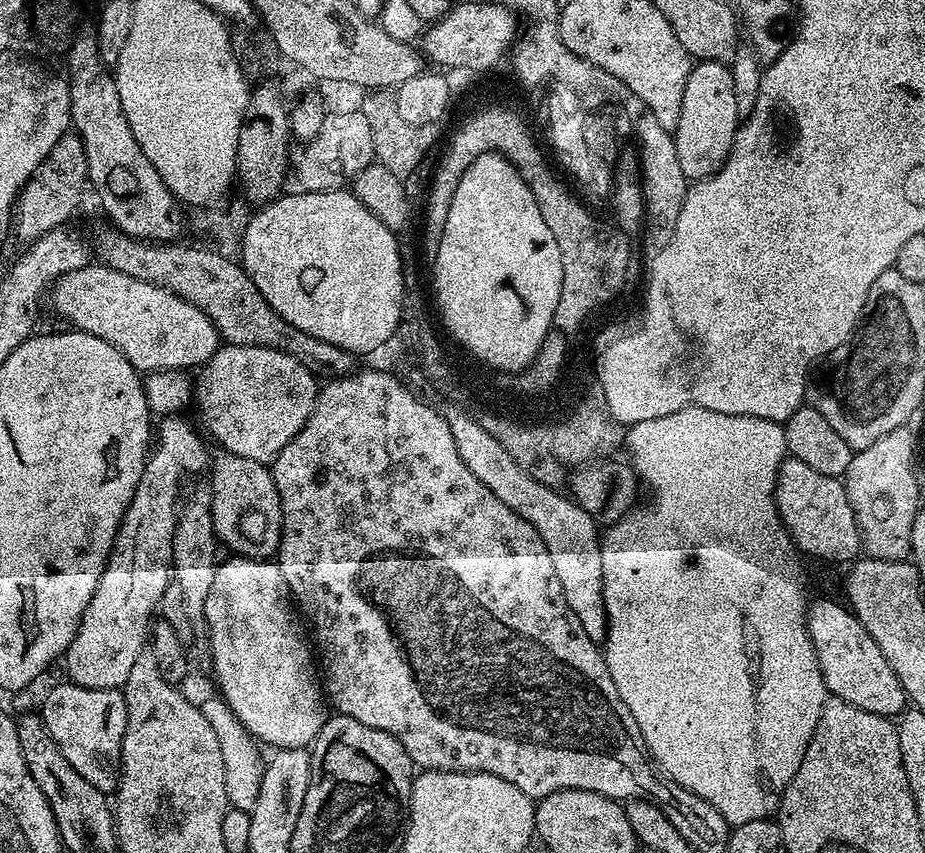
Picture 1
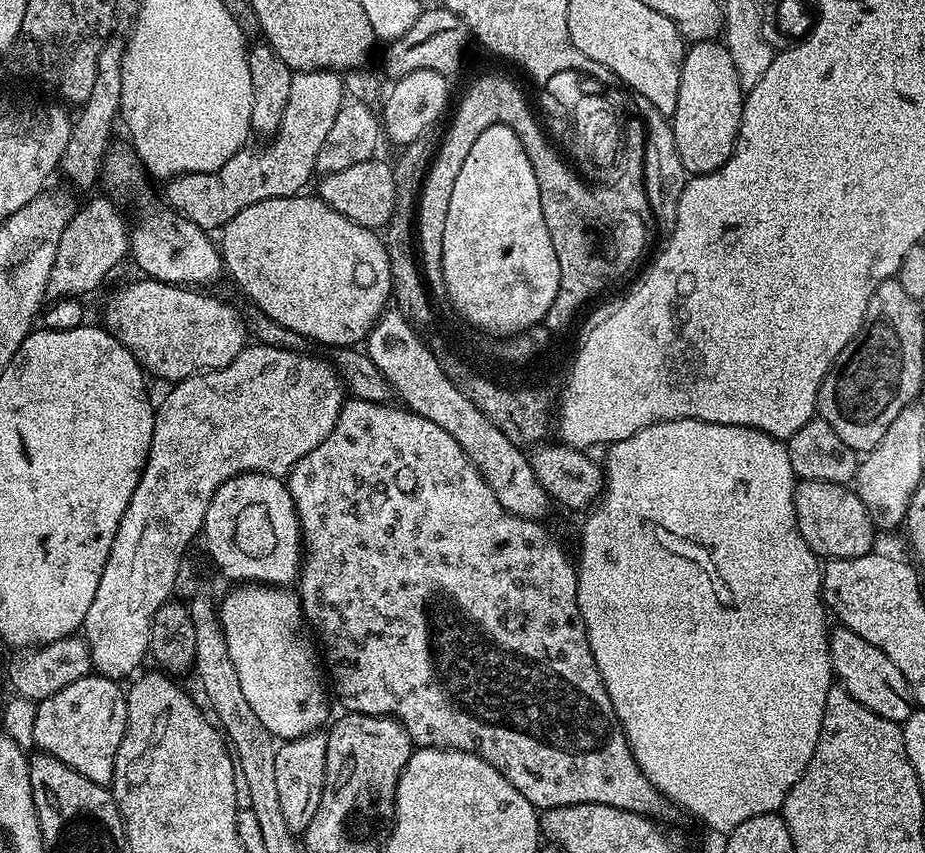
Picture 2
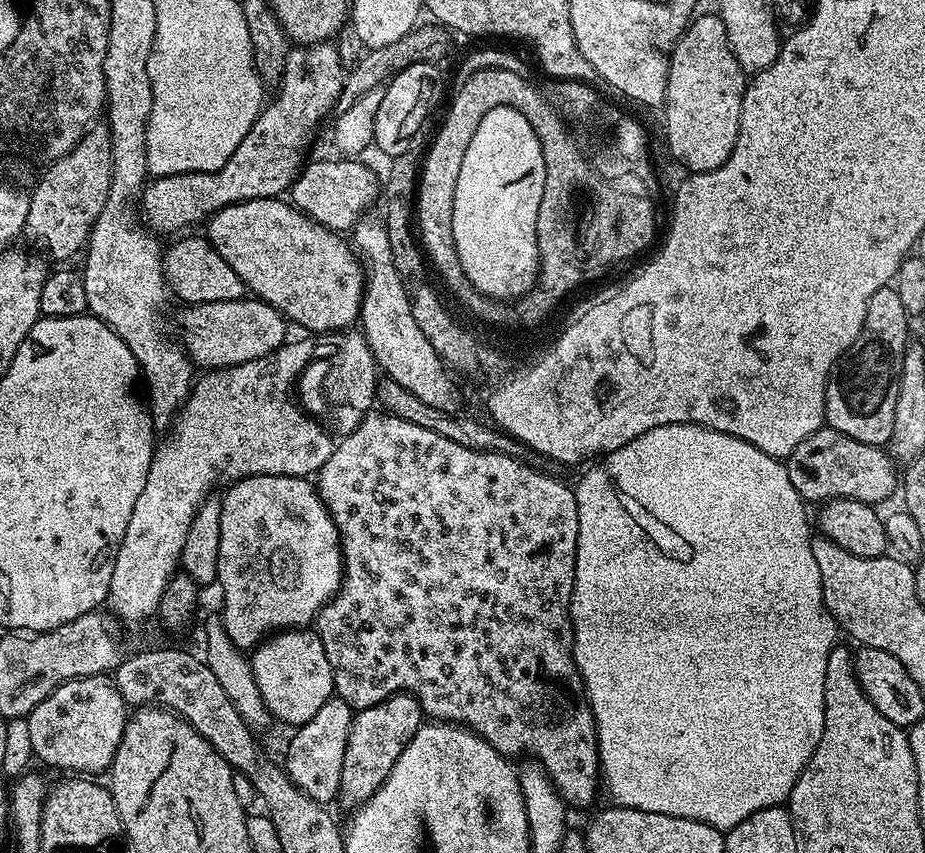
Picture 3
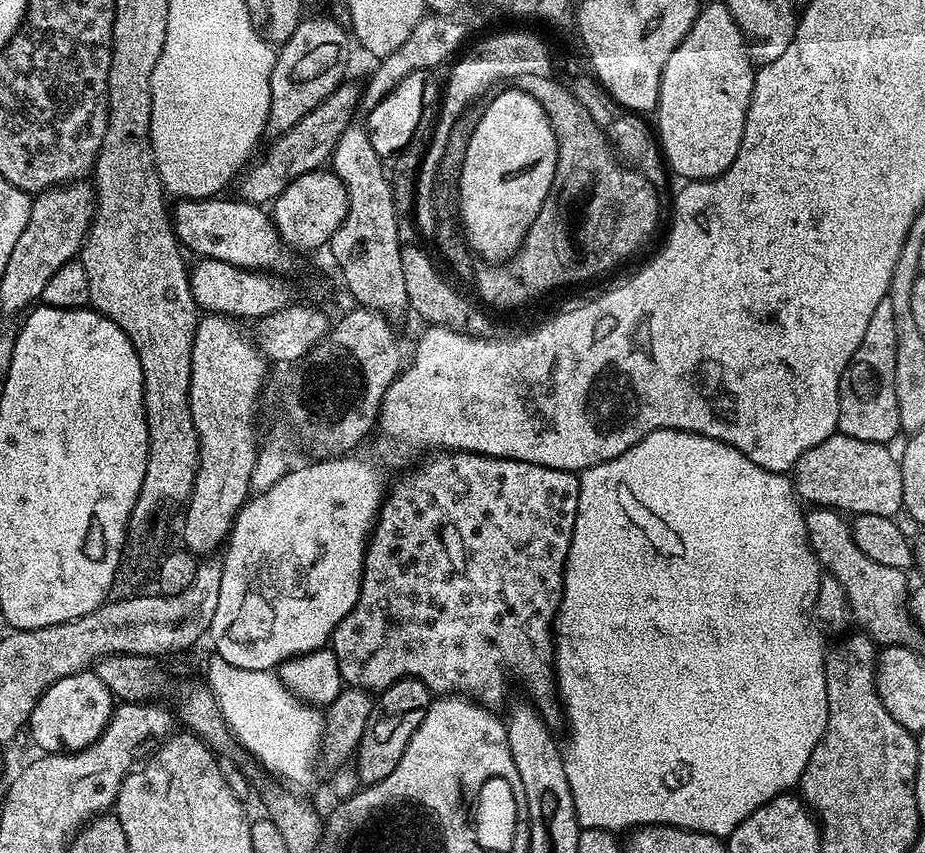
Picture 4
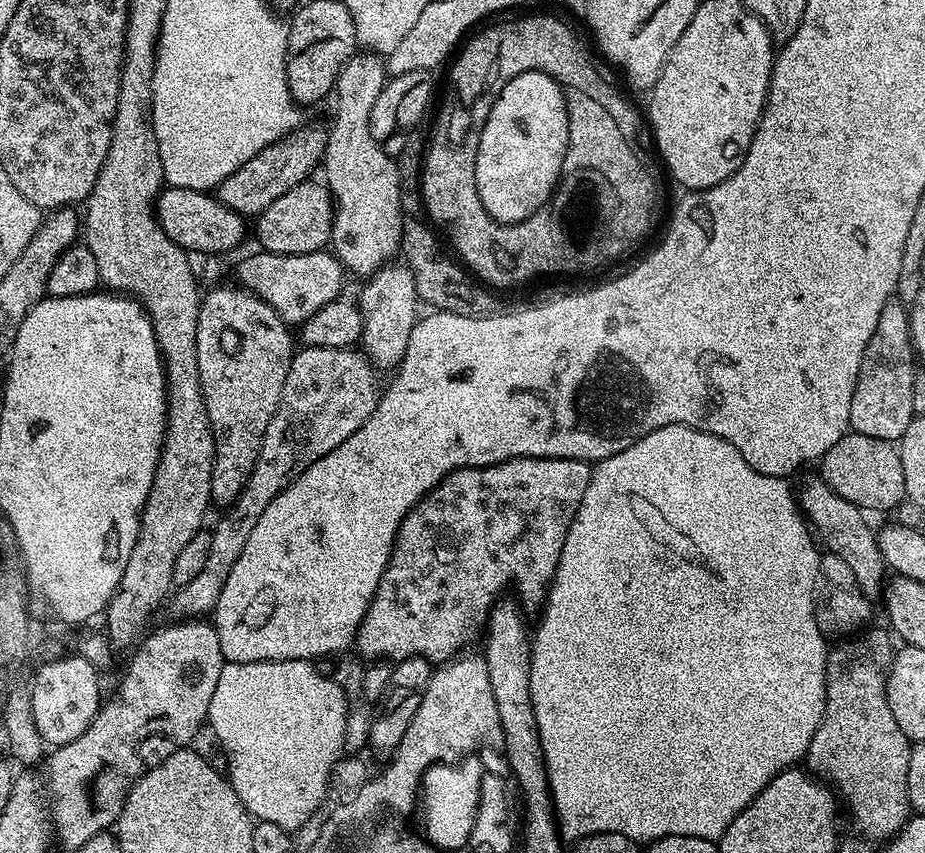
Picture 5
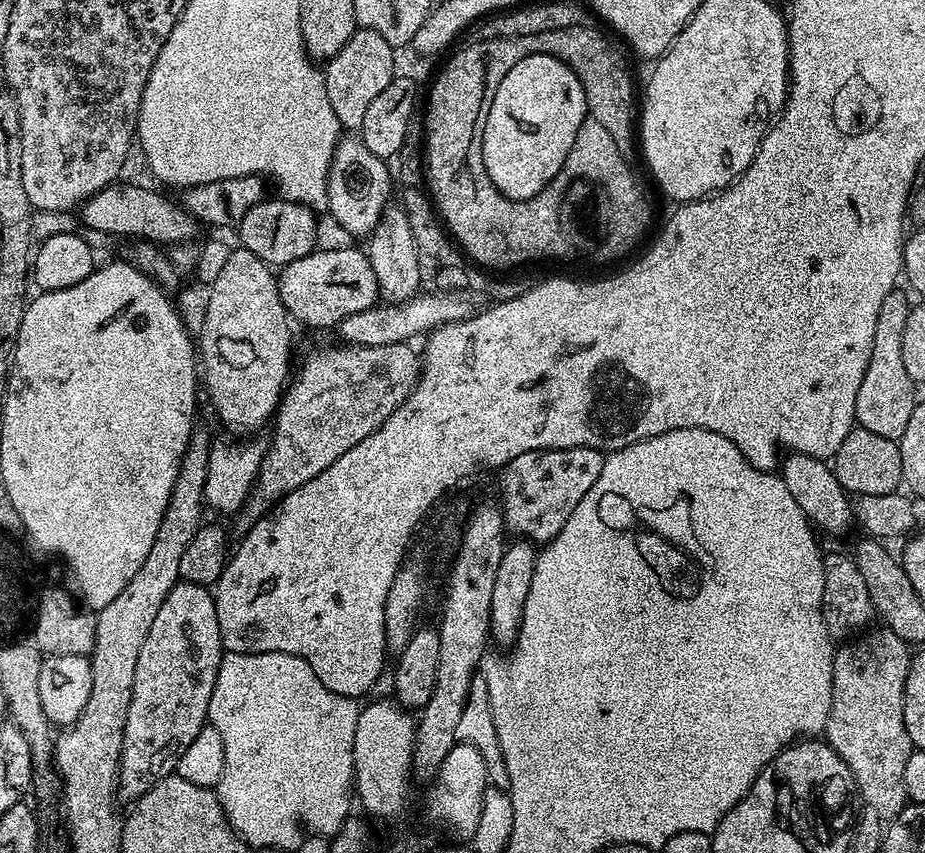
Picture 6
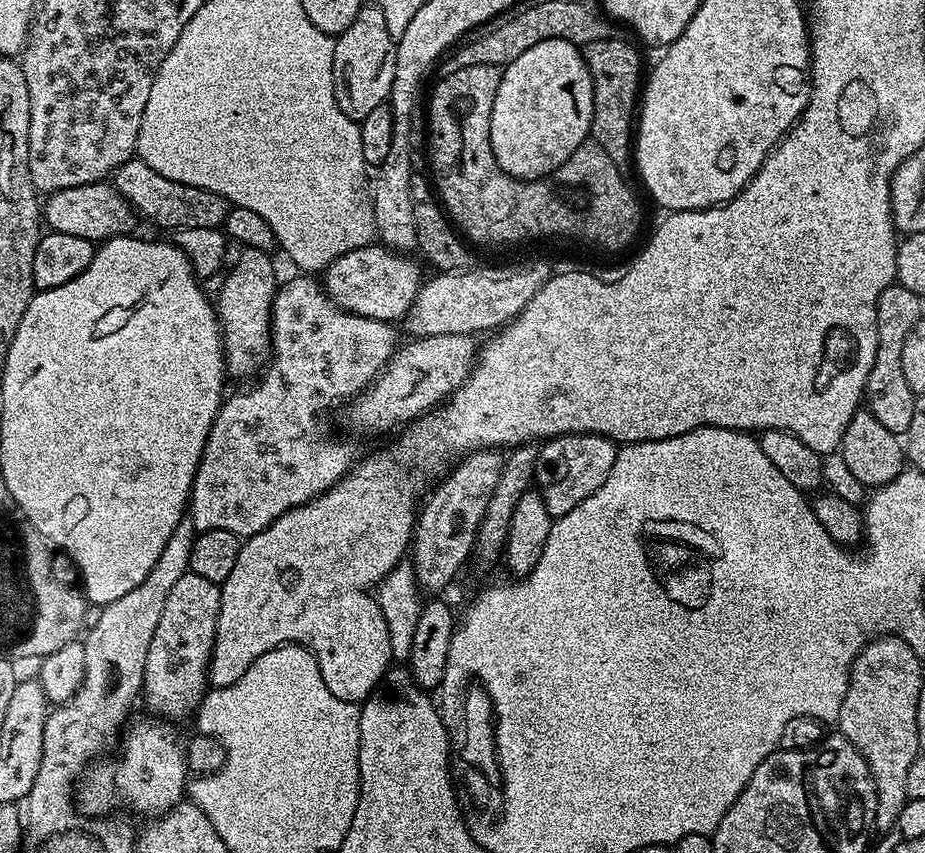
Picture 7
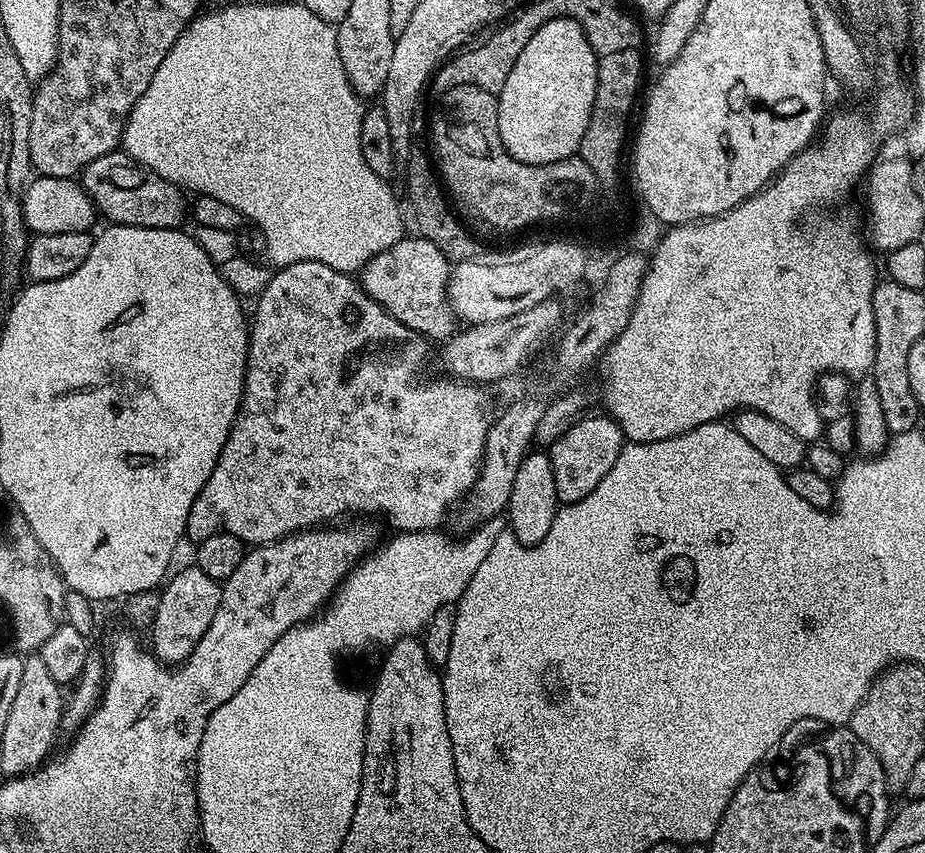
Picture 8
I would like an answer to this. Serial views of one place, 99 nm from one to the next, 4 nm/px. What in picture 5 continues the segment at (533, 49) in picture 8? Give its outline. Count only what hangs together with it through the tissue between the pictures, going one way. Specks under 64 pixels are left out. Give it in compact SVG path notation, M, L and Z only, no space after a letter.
M518 74L498 94L480 131L474 162L478 198L498 224L517 224L548 203L568 149L566 92L552 76Z

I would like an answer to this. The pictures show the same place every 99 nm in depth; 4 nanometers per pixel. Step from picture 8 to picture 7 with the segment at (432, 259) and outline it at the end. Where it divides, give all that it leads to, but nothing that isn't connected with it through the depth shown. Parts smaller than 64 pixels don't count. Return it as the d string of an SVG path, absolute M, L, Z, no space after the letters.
M379 242L367 244L358 250L350 250L345 256L339 256L334 262L330 262L324 269L324 290L339 308L348 312L375 320L403 321L422 283L421 261L411 260L410 257L411 255L403 252L385 248Z

